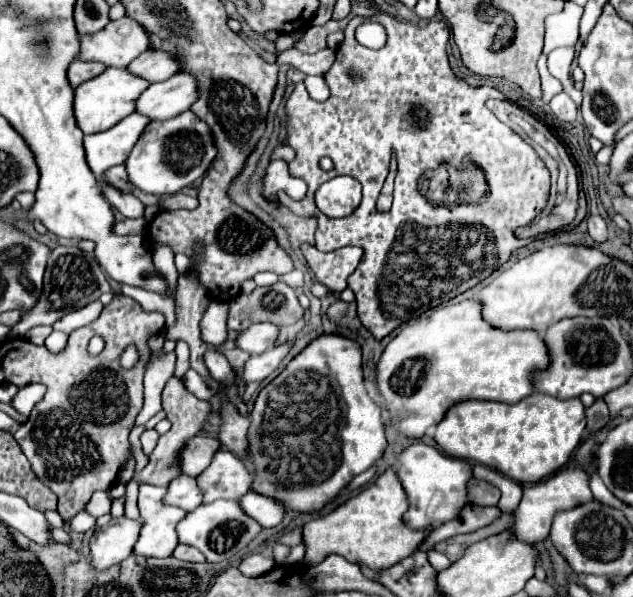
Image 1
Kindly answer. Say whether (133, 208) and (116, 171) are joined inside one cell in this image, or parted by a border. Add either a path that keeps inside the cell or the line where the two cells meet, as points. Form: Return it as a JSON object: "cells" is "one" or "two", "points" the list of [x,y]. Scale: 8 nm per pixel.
{"cells":"two","points":[[102,180],[106,181],[106,183],[112,184],[115,188],[121,190],[121,192],[136,194]]}

